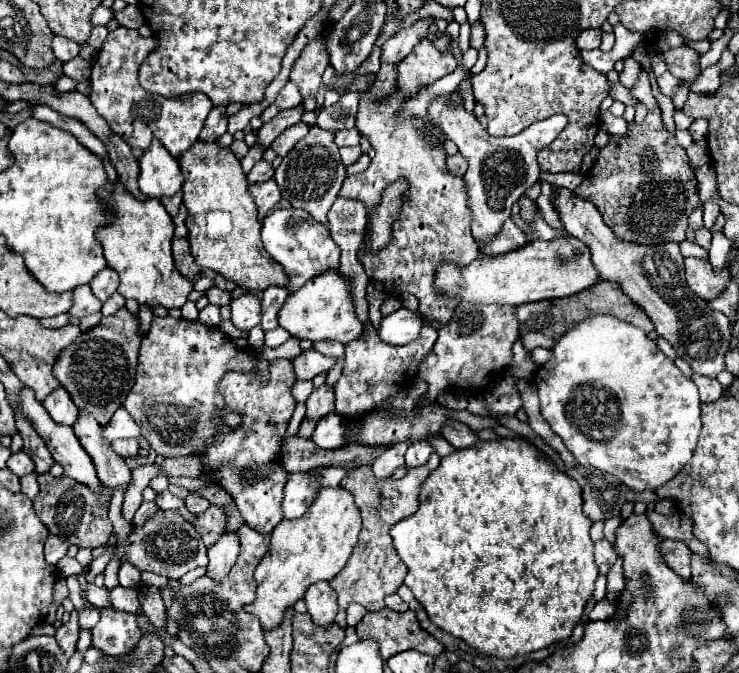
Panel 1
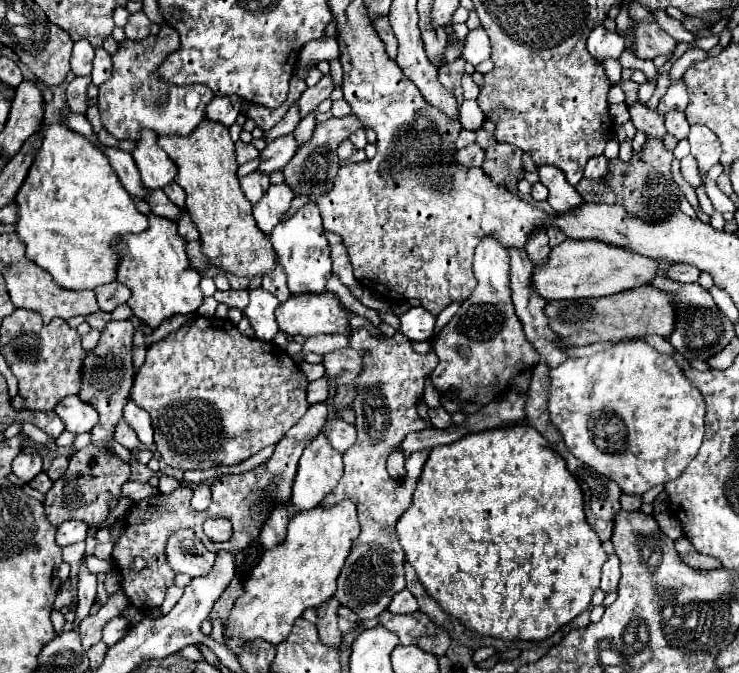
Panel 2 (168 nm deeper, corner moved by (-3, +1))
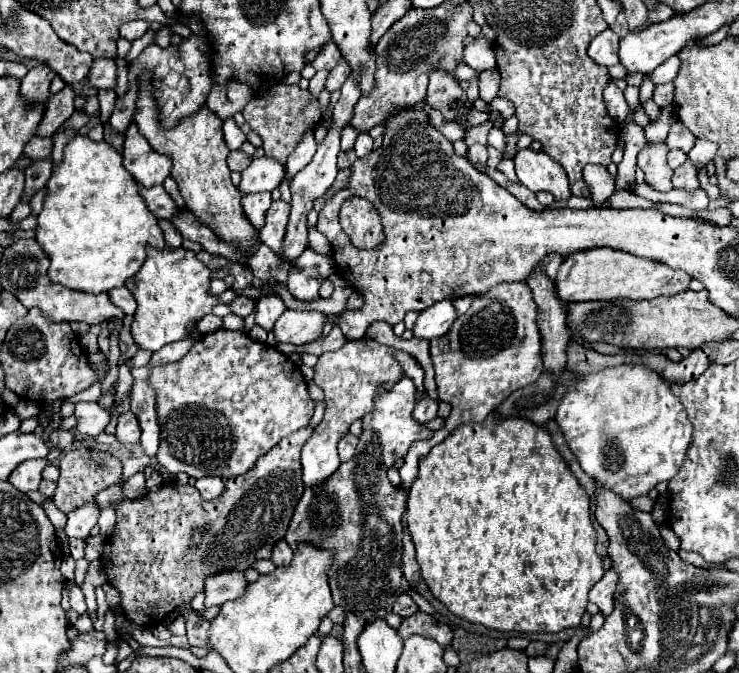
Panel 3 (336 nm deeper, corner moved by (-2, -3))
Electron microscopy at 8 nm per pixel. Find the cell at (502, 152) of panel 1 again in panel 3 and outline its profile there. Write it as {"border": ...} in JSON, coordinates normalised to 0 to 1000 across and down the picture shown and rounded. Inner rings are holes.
{"border":[[[690,419],[690,422],[674,422],[666,431],[650,437],[636,461],[625,470],[617,473],[617,478],[612,481],[612,496],[604,493],[595,502],[585,502],[582,505],[582,526],[585,526],[585,538],[590,547],[590,579],[593,579],[593,594],[601,594],[612,603],[609,618],[604,621],[604,630],[598,639],[587,639],[585,651],[579,654],[568,654],[560,657],[560,663],[555,663],[552,675],[547,678],[547,692],[541,695],[541,707],[544,707],[544,722],[555,725],[563,704],[566,704],[566,681],[576,678],[582,666],[587,666],[590,660],[595,660],[614,636],[620,636],[625,627],[652,627],[666,609],[671,609],[685,588],[690,588],[696,579],[720,571],[728,565],[728,559],[733,556],[733,502],[728,493],[728,455],[723,449],[720,431],[709,422],[709,419]]]}

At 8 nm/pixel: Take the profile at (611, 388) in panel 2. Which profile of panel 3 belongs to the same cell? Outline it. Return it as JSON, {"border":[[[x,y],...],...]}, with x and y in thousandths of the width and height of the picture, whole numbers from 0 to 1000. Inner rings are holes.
{"border":[[[831,544],[788,559],[755,603],[752,627],[788,698],[847,743],[874,737],[920,698],[936,651],[923,597],[885,550]]]}

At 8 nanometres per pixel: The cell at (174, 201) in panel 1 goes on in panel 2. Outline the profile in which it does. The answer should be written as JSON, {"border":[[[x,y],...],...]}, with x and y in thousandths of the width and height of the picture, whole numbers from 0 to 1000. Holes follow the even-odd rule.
{"border":[[[231,270],[229,276],[223,276],[221,285],[226,288],[226,294],[229,294],[237,306],[242,306],[245,312],[250,309],[250,288],[248,288],[248,279],[245,279],[240,270]]]}

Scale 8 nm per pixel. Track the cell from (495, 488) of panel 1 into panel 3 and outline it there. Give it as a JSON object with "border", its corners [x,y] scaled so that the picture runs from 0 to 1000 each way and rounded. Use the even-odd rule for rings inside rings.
{"border":[[[671,612],[660,615],[655,627],[622,630],[612,645],[587,663],[579,678],[568,681],[566,707],[552,731],[552,788],[563,811],[563,832],[571,844],[571,856],[582,880],[617,915],[636,921],[641,927],[655,927],[668,936],[701,936],[701,939],[758,939],[766,933],[785,930],[788,912],[793,909],[796,880],[815,859],[815,829],[806,823],[806,788],[798,767],[798,737],[788,728],[779,707],[766,692],[763,681],[750,666],[744,645],[714,621],[690,621],[674,618]]]}

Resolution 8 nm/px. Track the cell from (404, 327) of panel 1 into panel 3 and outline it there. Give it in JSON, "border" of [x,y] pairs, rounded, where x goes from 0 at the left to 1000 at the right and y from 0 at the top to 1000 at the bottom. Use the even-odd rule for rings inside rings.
{"border":[[[590,449],[587,455],[568,464],[558,493],[563,502],[579,502],[579,505],[590,499],[601,499],[617,473],[620,470],[612,449]]]}

